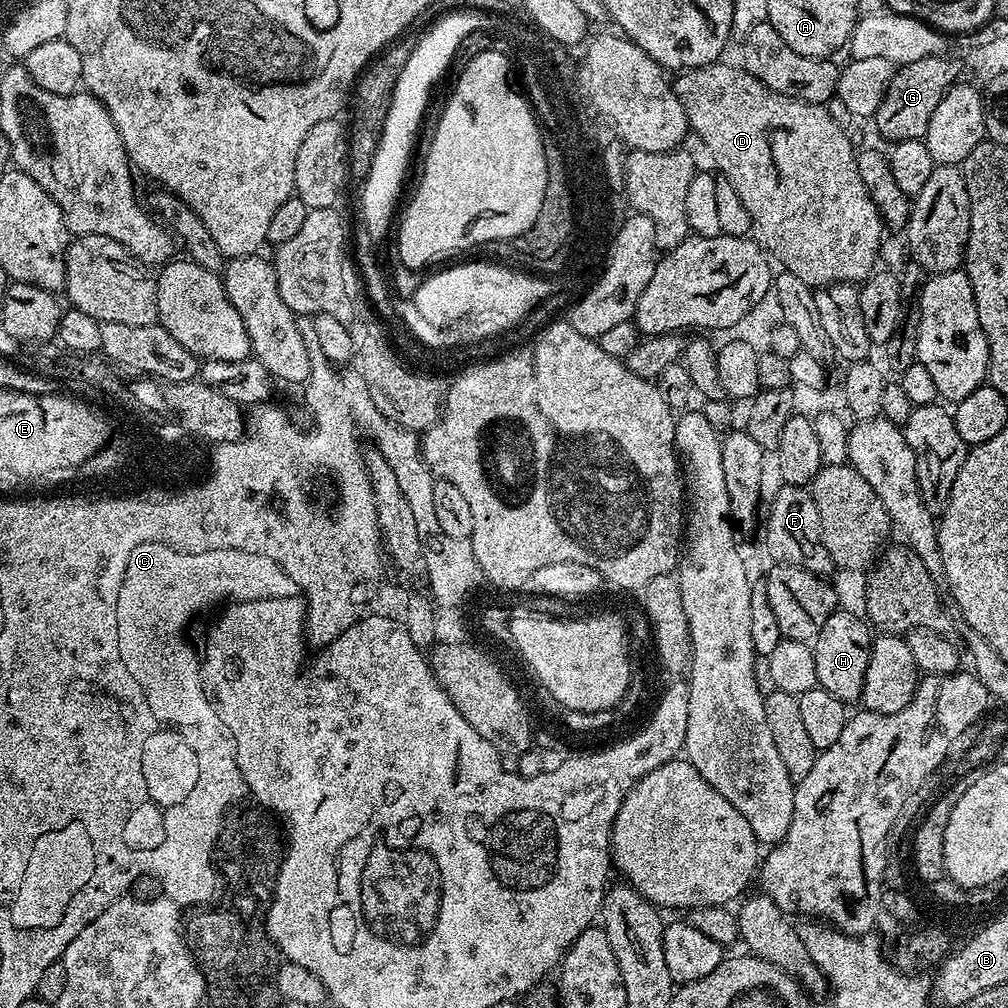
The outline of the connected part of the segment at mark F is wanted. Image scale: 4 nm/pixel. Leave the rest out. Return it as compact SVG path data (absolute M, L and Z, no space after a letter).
M784 484L776 492L772 505L768 508L768 521L763 521L764 548L768 551L769 561L778 564L793 564L799 568L805 568L815 576L827 577L828 571L833 571L834 565L826 546L822 542L822 522L818 518L818 506L814 506L814 498L807 487L799 484Z

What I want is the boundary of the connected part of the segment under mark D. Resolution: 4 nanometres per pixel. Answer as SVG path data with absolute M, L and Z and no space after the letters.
M724 63L687 69L671 81L671 86L686 110L689 129L700 135L705 150L712 155L715 171L738 190L742 206L750 210L752 232L760 247L783 271L802 278L813 290L837 282L867 280L886 225L868 197L862 174L858 174L857 149L852 148L851 138L825 105L778 94L778 90L762 86L744 67Z

